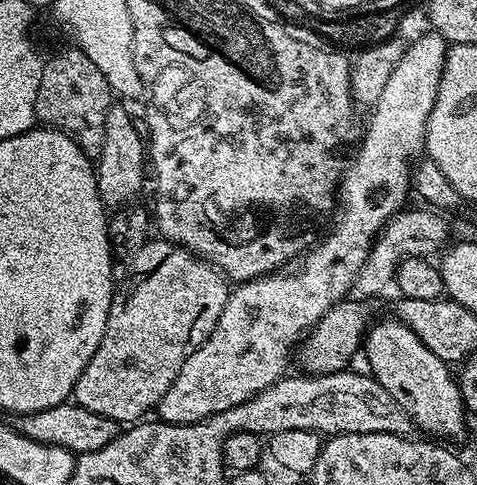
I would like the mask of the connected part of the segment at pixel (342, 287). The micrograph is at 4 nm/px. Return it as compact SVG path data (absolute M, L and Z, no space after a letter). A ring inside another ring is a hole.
M432 32L421 34L413 43L410 41L406 45L403 56L399 64L395 64L379 100L368 111L369 123L365 126L365 139L357 150L357 159L350 164L349 170L347 166L340 179L339 205L332 215L333 227L330 228L329 235L325 239L322 237L296 263L297 270L282 268L274 273L264 274L262 278L252 278L249 282L240 283L230 293L211 336L207 336L205 343L191 356L187 356L187 364L183 364L183 368L179 368L179 376L175 376L175 384L171 384L171 388L167 388L167 396L159 400L155 414L160 421L191 424L210 418L251 400L251 396L263 392L280 378L286 377L289 353L292 350L294 353L295 347L313 329L313 325L336 302L342 301L352 291L353 281L357 279L357 274L367 260L373 239L391 219L401 213L406 205L405 197L410 197L411 167L418 155L425 150L425 133L439 92L446 53L447 44L443 36Z

